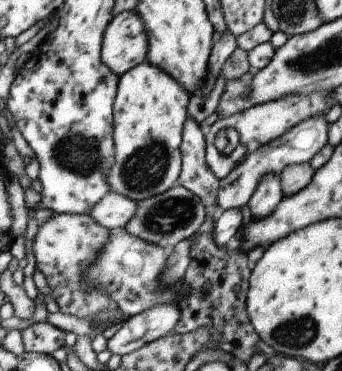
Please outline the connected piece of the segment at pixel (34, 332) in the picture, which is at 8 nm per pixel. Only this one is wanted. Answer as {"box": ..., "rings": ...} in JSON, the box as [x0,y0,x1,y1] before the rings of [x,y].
{"box":[20,321,64,354],"rings":[[[46,321],[31,323],[20,330],[21,341],[25,352],[50,354],[63,345],[64,331]]]}

